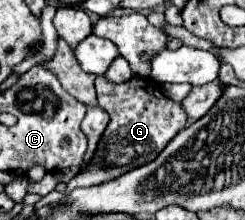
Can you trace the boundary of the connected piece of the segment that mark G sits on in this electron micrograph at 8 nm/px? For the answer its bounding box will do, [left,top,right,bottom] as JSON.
[67,76,187,192]

